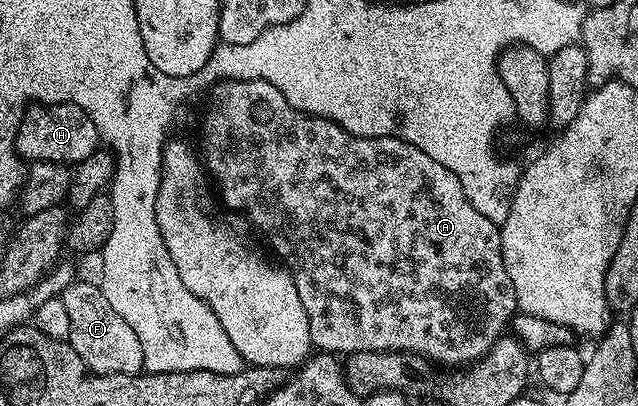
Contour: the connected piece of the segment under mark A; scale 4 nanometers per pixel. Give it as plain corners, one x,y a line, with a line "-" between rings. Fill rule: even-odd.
219,80
217,84
209,89
209,92
210,105
207,106
206,113
202,116
202,148
200,144
200,155
205,163
207,173
211,181
216,185
216,192
220,197
221,203
231,212
244,214
247,221
257,231
259,228
266,235
266,240
270,243
271,248
269,248
269,251
271,253
274,251
276,255
283,256
283,258
278,258
284,261
286,271
290,273
290,277
296,282
296,290
300,290
300,302
304,302
304,314
308,314
310,342
319,353
415,352
416,355
422,356
425,360
431,361
435,365
446,364
442,366
465,366
474,363
475,360
479,360
484,354
488,354
488,350
507,331
508,325
519,311
518,303
516,302
516,290
512,290
512,278
508,278
508,270
504,266
502,234
499,225
493,224
488,218
484,218
484,214
480,214
480,210
476,210
476,206
472,206
472,202
468,202
468,198
458,181
458,176
452,174
452,170
440,166
440,162
435,162
433,158
428,158
428,154
424,154
424,150
420,150
416,146
412,146
395,136
354,136
351,132
346,132
342,129
336,122
325,120
319,116
309,116
307,112
296,110
288,102
288,98
284,98
284,94
280,94
280,90
276,90
276,86
272,86
263,80

